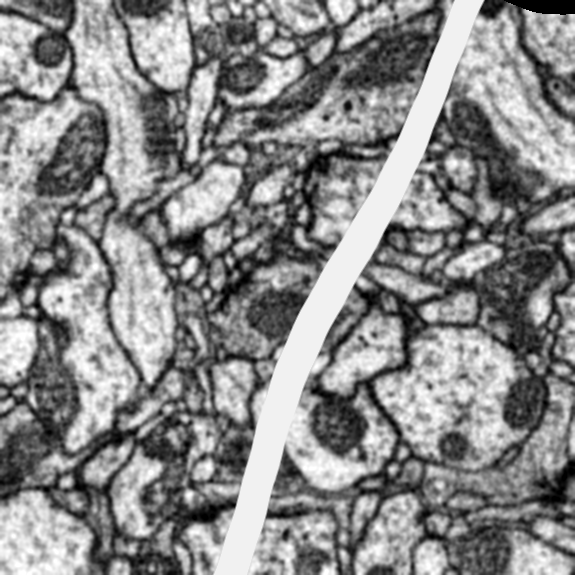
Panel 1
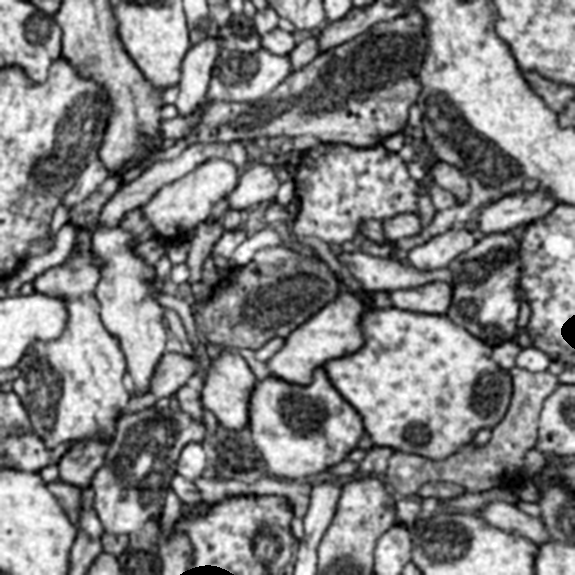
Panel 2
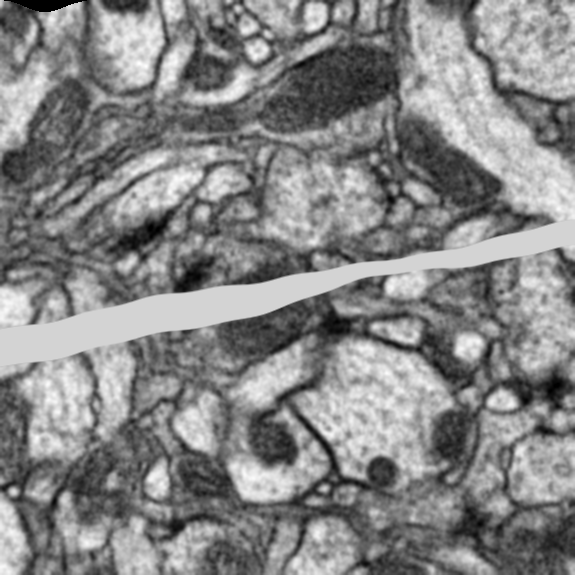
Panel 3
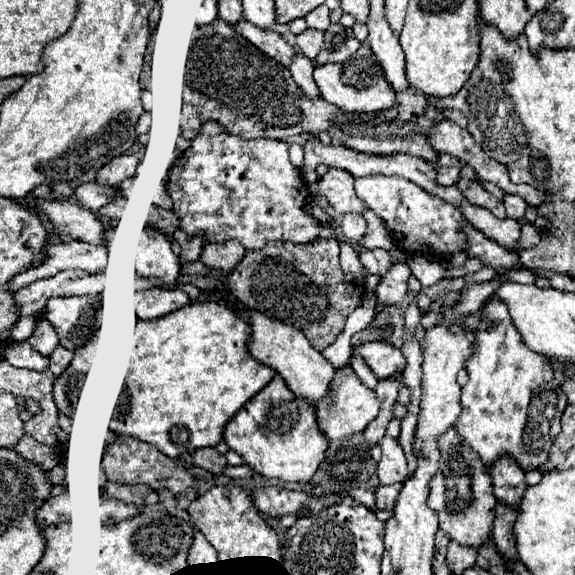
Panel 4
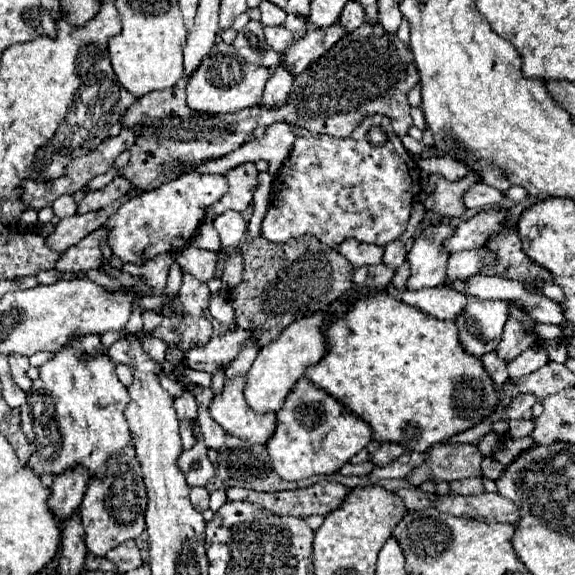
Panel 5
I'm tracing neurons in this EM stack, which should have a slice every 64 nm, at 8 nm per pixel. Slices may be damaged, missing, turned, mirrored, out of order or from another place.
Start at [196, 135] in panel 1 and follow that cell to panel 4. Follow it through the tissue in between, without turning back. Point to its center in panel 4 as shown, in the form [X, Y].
[382, 42]

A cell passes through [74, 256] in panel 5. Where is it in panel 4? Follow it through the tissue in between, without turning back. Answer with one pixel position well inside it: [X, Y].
[477, 246]

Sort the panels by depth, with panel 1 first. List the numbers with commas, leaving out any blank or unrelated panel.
1, 2, 3, 4, 5

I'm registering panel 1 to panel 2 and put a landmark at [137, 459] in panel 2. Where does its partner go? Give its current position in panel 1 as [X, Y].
[149, 469]

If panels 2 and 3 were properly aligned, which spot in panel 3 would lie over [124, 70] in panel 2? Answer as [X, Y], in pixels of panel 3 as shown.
[101, 70]

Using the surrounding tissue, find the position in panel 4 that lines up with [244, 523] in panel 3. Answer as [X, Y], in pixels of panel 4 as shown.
[310, 500]

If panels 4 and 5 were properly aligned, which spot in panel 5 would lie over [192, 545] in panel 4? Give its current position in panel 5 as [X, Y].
[401, 542]

